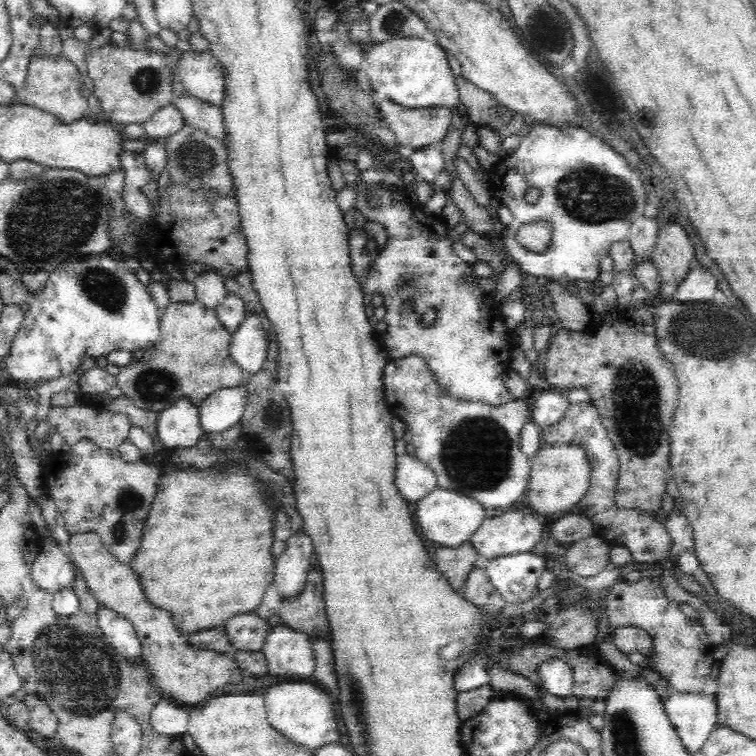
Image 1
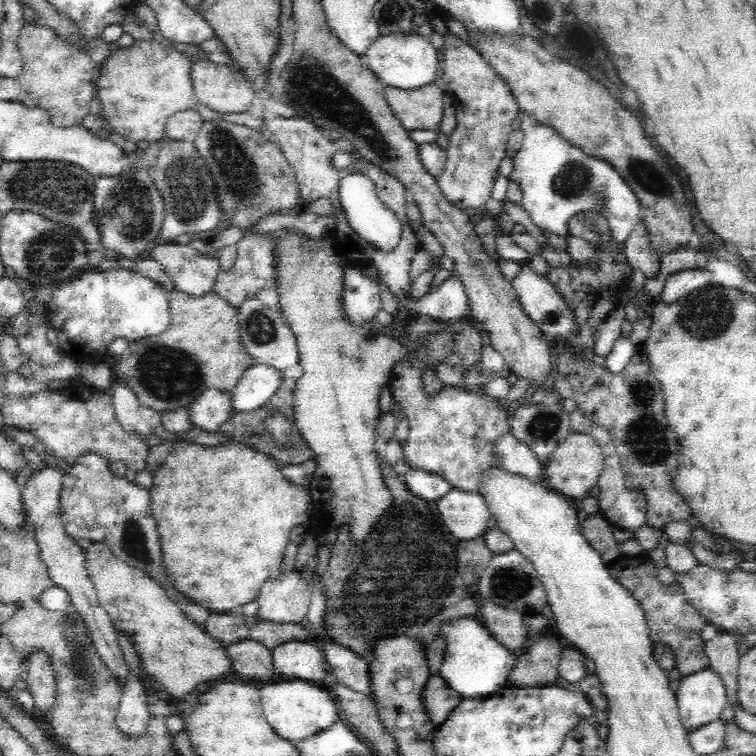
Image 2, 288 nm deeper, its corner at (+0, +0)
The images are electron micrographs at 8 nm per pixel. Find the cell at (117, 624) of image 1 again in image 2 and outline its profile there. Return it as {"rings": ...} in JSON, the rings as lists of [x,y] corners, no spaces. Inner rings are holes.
{"rings":[[[130,672],[124,684],[124,694],[116,716],[118,730],[126,738],[140,738],[150,728],[150,712],[146,696],[148,694],[144,692],[144,684],[140,682],[140,678]]]}

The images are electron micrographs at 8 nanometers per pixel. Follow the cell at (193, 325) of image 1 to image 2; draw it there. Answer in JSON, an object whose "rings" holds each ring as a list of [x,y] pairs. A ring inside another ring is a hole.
{"rings":[[[172,290],[168,302],[168,330],[160,336],[132,342],[114,366],[114,374],[124,378],[142,406],[164,414],[190,408],[206,390],[232,392],[246,370],[258,364],[242,348],[238,336],[238,308],[232,308],[216,292],[194,298],[186,292]]]}

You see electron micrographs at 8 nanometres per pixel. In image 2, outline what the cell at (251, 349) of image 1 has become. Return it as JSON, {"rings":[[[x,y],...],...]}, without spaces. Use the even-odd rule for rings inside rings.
{"rings":[[[246,298],[242,302],[242,306],[238,308],[238,336],[242,342],[242,348],[254,358],[254,362],[264,364],[264,366],[272,366],[278,372],[286,372],[290,368],[294,368],[296,364],[300,364],[300,354],[298,354],[298,344],[296,344],[296,336],[292,334],[292,330],[288,328],[288,324],[284,322],[282,314],[274,312],[272,308],[264,306],[260,300],[256,298]]]}

